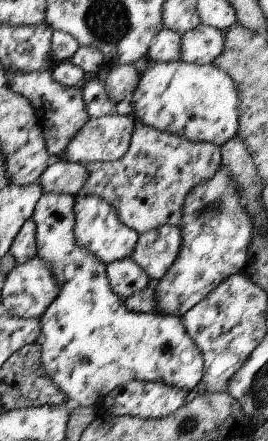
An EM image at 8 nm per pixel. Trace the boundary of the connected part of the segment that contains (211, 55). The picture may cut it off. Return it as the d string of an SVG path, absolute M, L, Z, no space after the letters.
M201 23L180 38L181 61L187 63L213 64L224 50L225 32Z

